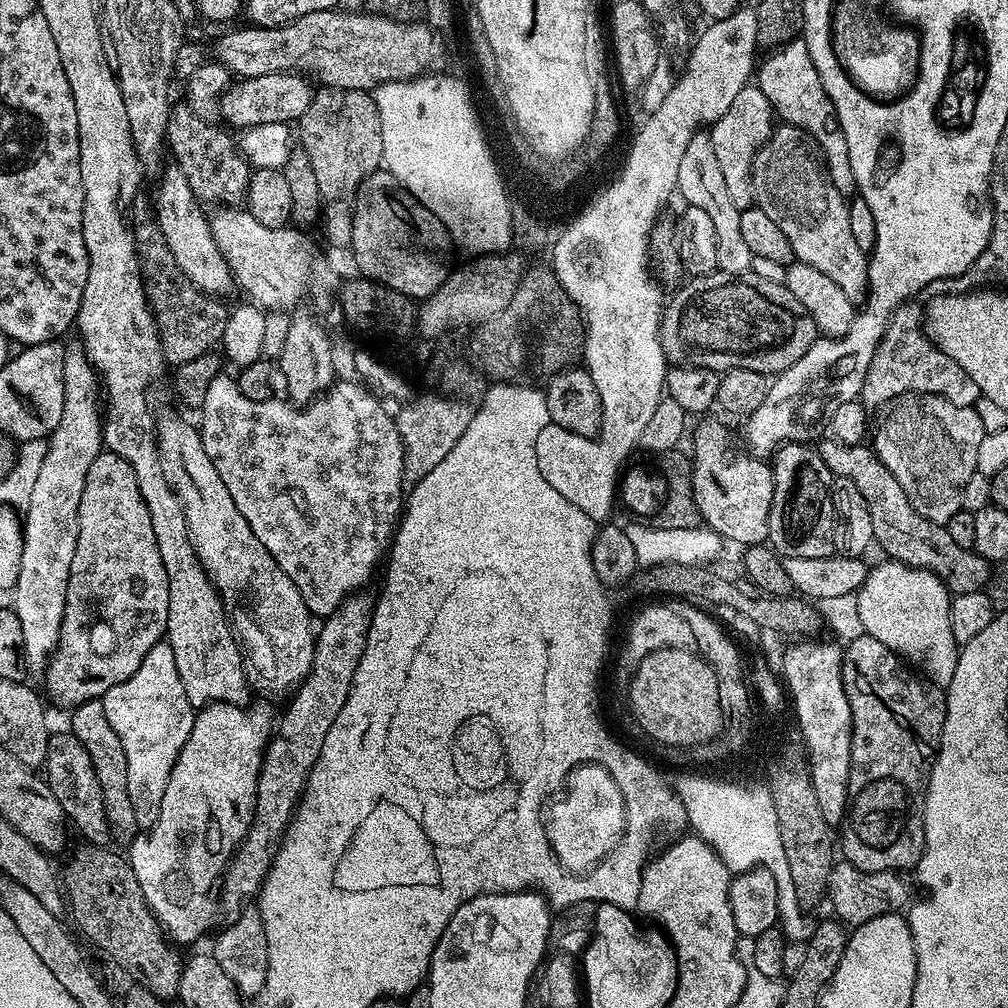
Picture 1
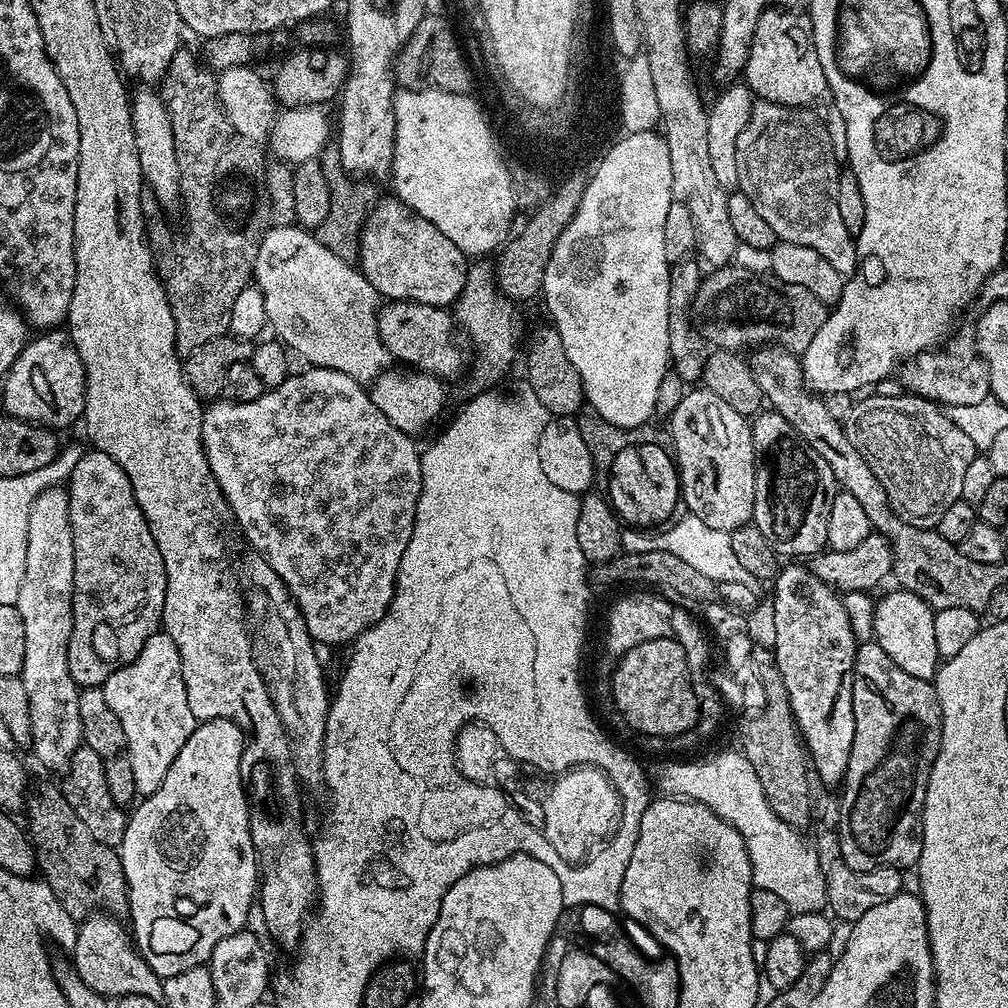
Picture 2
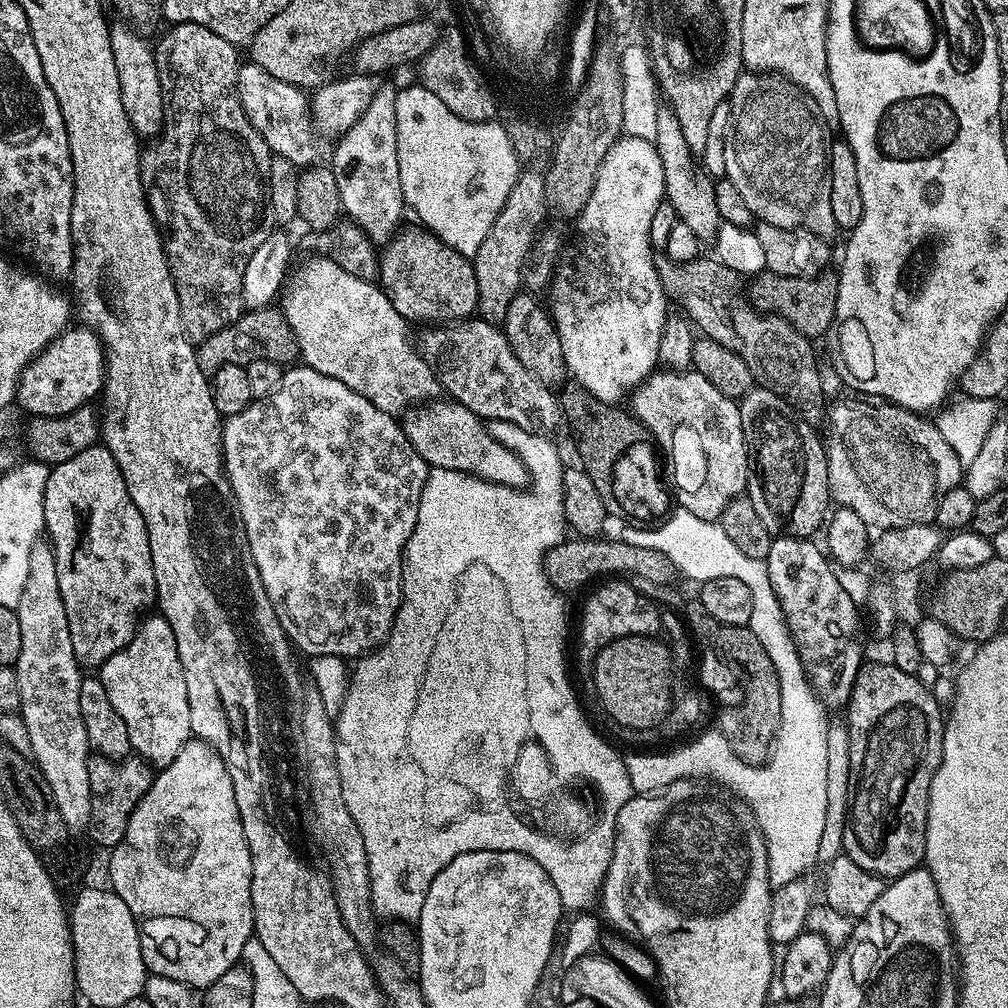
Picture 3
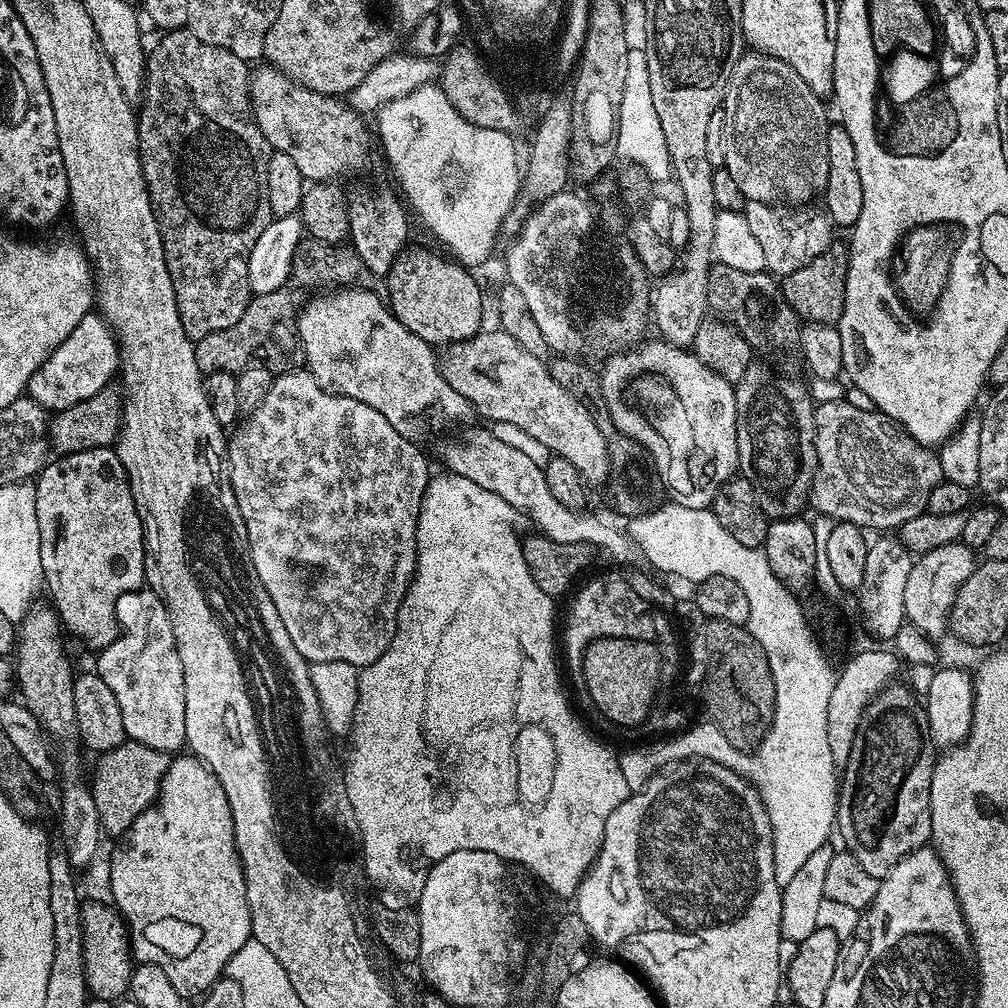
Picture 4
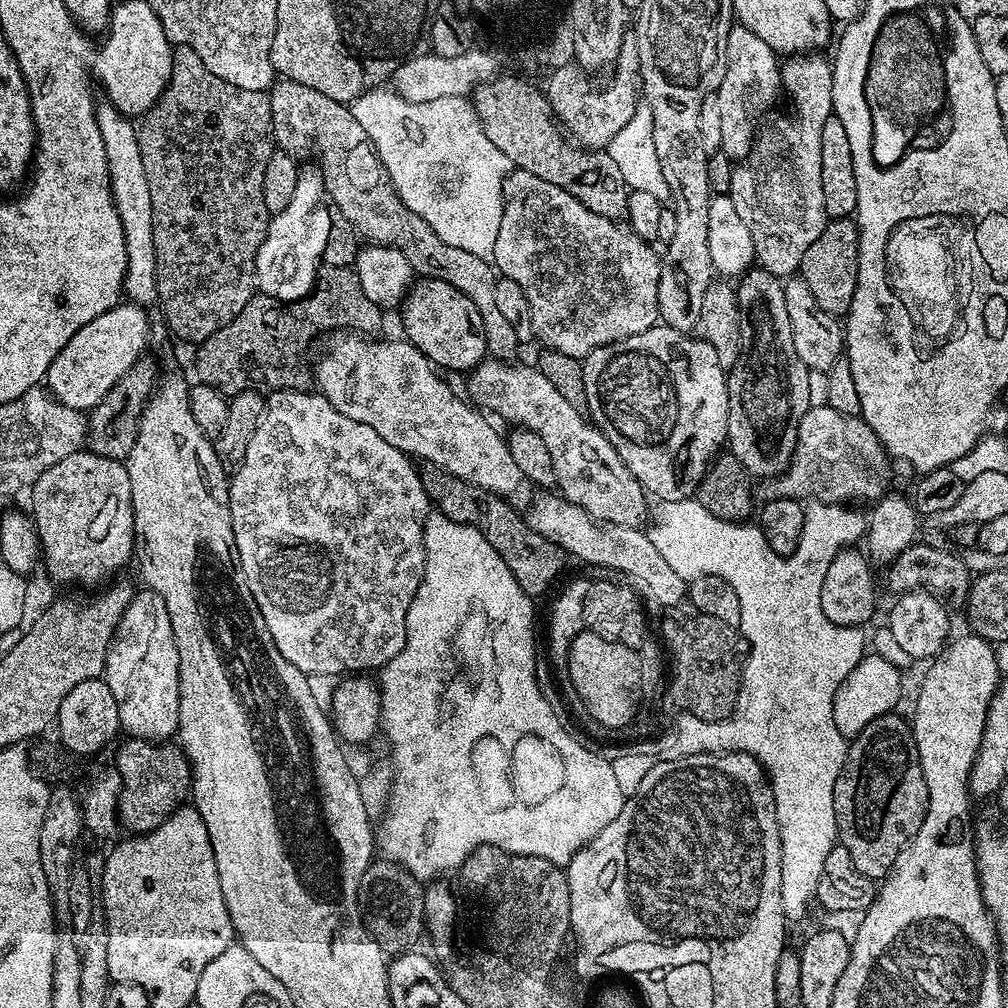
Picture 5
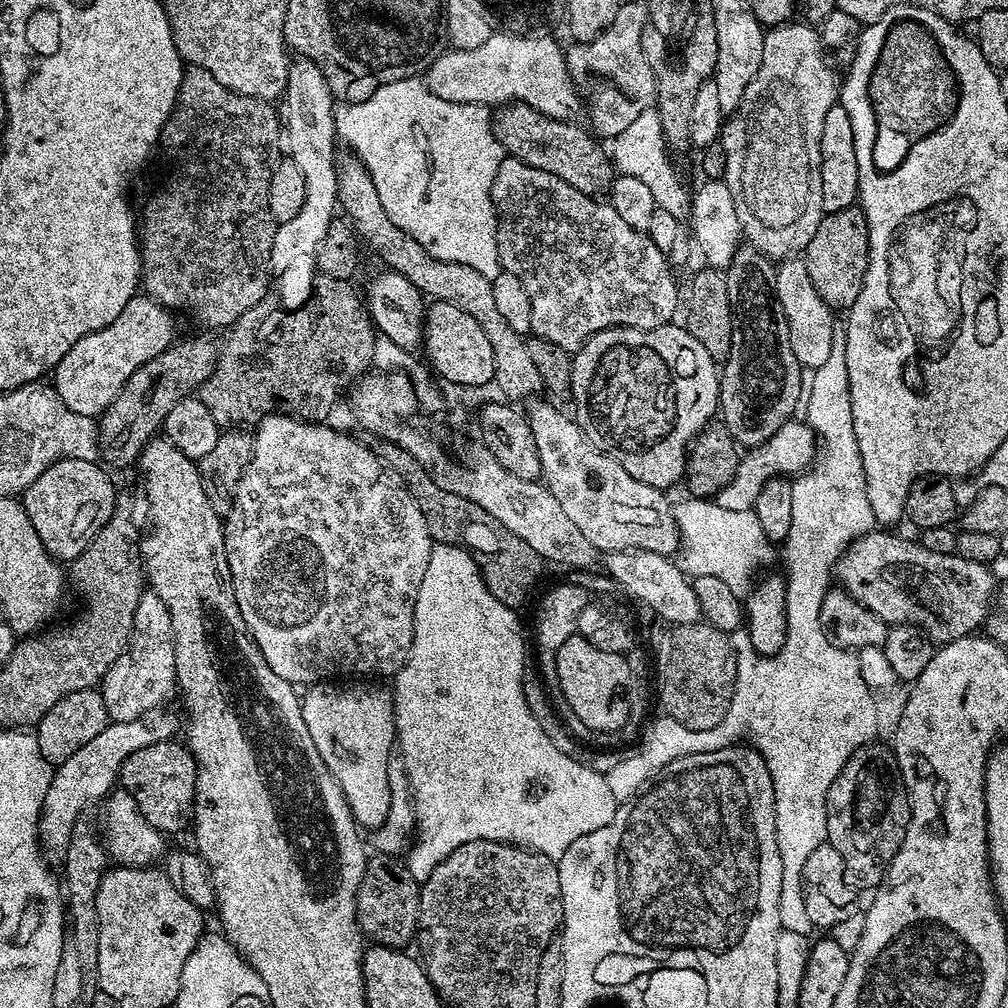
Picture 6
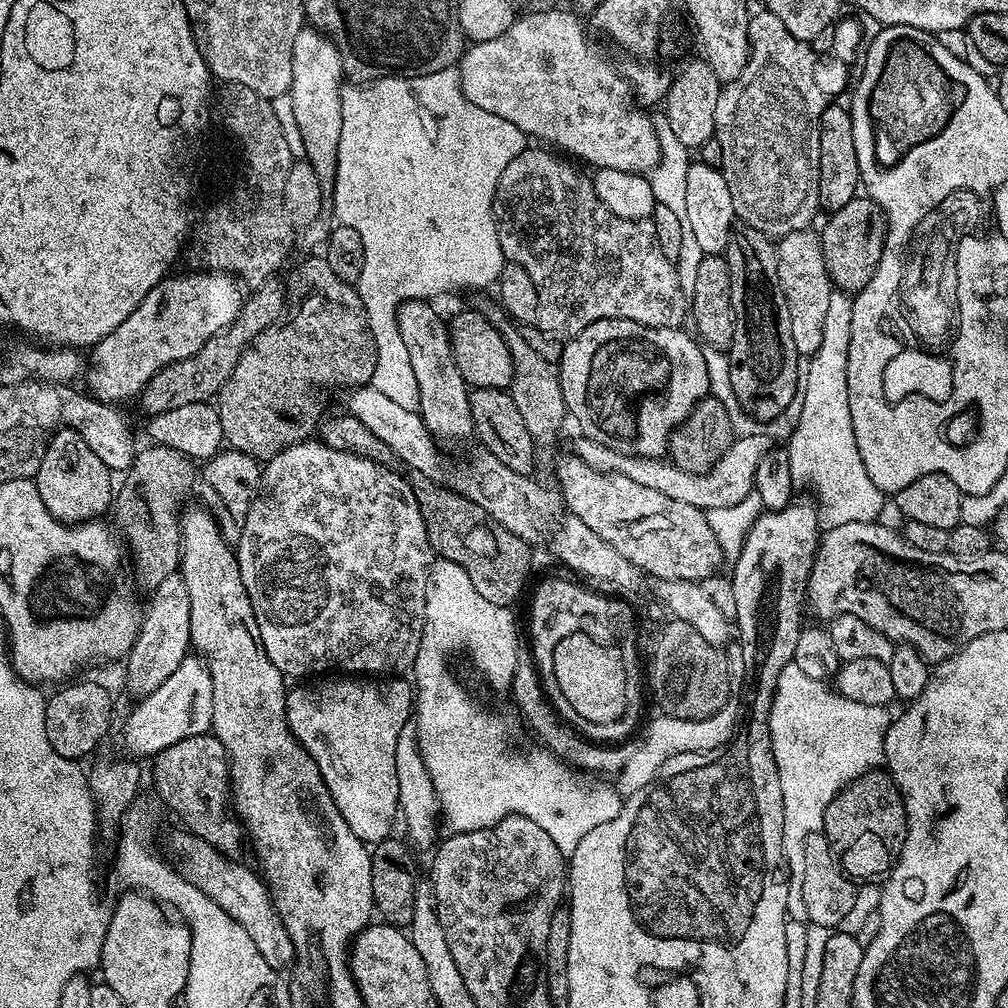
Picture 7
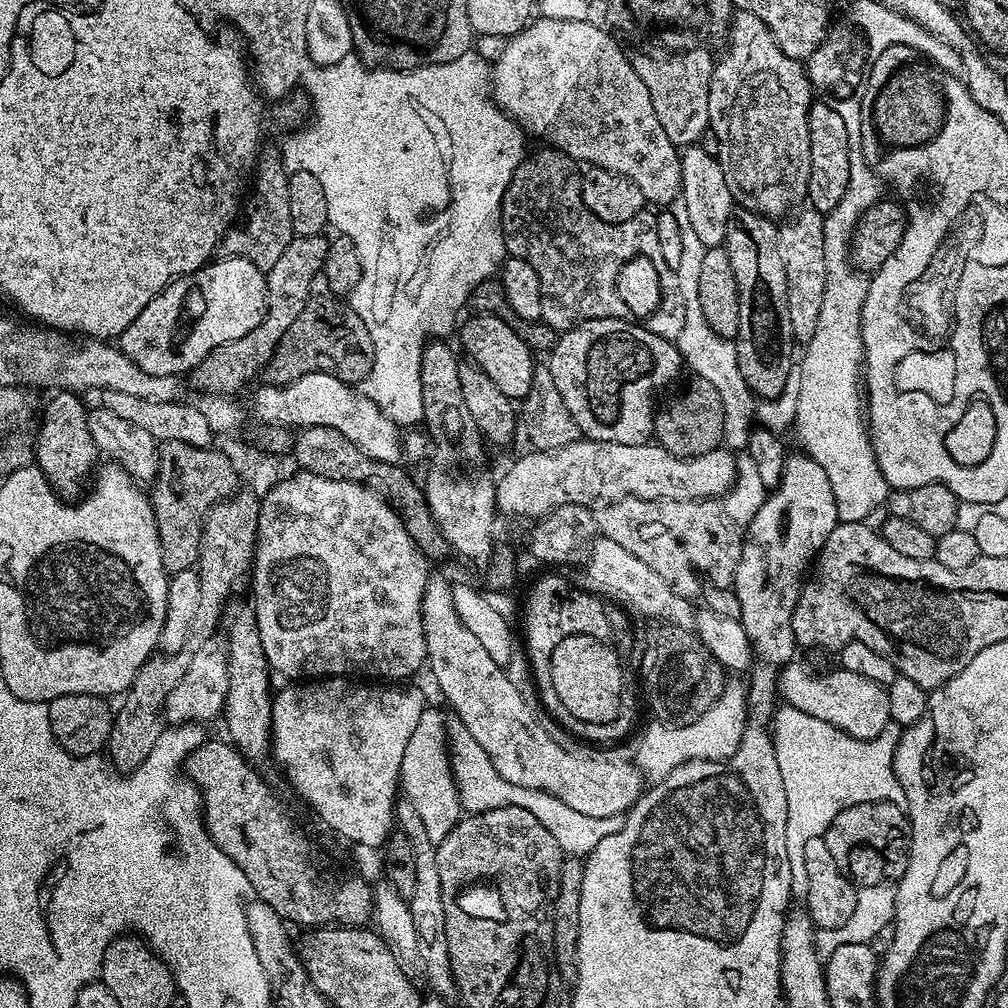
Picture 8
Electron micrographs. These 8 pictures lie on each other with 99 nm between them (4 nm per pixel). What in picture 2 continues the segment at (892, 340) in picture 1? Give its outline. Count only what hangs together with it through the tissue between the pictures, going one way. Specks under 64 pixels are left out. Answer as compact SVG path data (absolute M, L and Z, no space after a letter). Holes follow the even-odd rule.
M959 321L954 333L947 337L942 351L923 352L916 359L905 361L902 380L907 391L913 395L934 400L945 407L969 406L979 404L991 395L989 370L976 351L976 323ZM968 364L980 364L980 372L972 372ZM968 384L976 384L976 392L968 392Z

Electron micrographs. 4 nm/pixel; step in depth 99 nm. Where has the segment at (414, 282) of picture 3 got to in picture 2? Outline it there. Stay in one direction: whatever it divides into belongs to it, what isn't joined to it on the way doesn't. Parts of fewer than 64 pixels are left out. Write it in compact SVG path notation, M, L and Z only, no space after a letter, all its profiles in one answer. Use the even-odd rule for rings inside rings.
M388 194L385 200L379 200L369 207L360 230L359 271L389 301L413 300L439 308L455 305L466 286L469 257L434 222L426 222L422 214L397 200L395 195Z

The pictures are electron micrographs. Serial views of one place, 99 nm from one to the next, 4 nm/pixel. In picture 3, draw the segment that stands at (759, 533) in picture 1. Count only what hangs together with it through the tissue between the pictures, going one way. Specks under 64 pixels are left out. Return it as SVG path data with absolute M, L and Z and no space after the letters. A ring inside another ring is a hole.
M653 371L631 395L631 411L652 429L658 441L672 431L674 500L698 518L719 521L732 500L745 495L748 486L748 447L742 434L740 406L722 390L714 390L702 374Z

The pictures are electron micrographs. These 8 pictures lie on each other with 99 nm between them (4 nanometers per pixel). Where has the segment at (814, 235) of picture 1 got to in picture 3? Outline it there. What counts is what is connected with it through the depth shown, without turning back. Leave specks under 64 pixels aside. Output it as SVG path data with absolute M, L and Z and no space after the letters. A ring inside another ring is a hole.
M751 70L741 71L740 77L736 79L736 85L732 88L730 97L730 127L727 129L727 140L725 142L725 177L742 194L742 199L746 206L750 206L753 217L759 223L770 226L782 226L783 228L804 228L808 232L813 232L825 238L832 238L838 232L834 222L834 213L830 207L830 150L834 143L833 129L829 128L826 118L822 118L822 110L818 110L818 105L806 90L794 86L784 76L777 76L770 72L753 72Z

